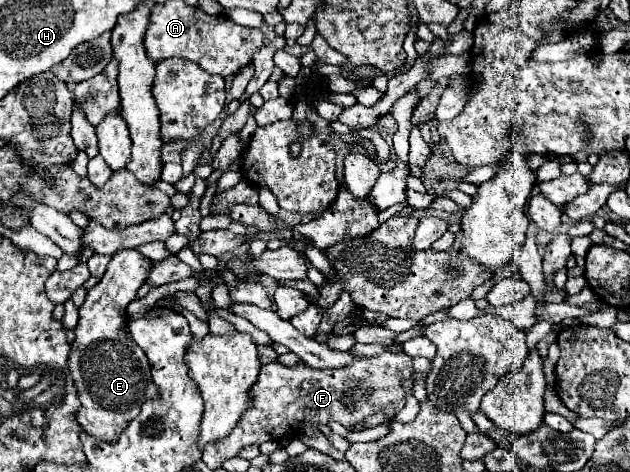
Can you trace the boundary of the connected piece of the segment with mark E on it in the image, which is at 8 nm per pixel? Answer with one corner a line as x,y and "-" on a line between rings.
134,249
118,251
112,255
100,283
88,289
86,301
78,309
80,319
74,327
76,337
68,357
68,367
82,403
76,417
86,433
104,441
118,439
122,429
140,413
142,403
158,397
158,389
154,387
150,375
150,363
128,333
126,313
126,307
134,301
138,287
144,285
150,265
152,263

